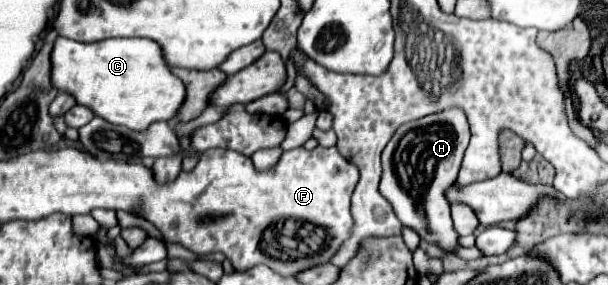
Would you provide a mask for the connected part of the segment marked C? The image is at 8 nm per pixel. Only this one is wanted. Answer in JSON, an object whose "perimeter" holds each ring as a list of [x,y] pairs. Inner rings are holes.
{"perimeter":[[[61,36],[55,40],[51,52],[51,84],[61,92],[71,94],[79,106],[87,106],[95,116],[131,130],[145,130],[151,122],[159,120],[173,120],[185,98],[185,86],[163,62],[159,44],[147,38],[107,38],[87,44]]]}

